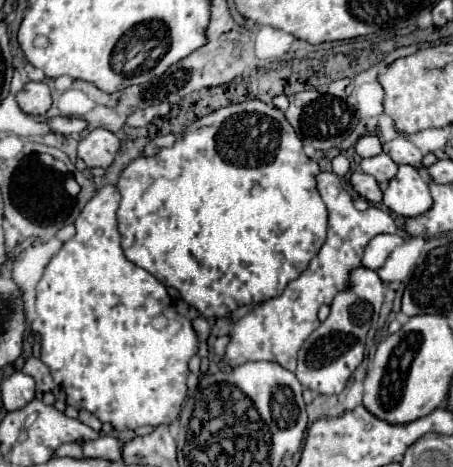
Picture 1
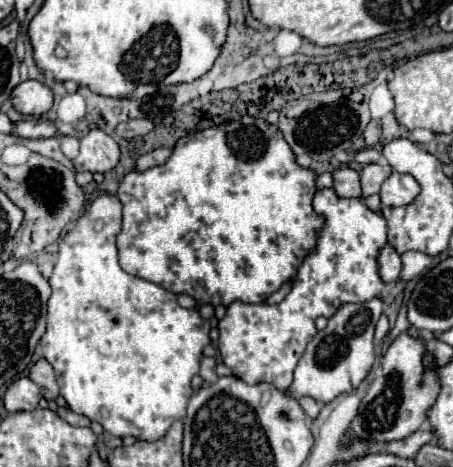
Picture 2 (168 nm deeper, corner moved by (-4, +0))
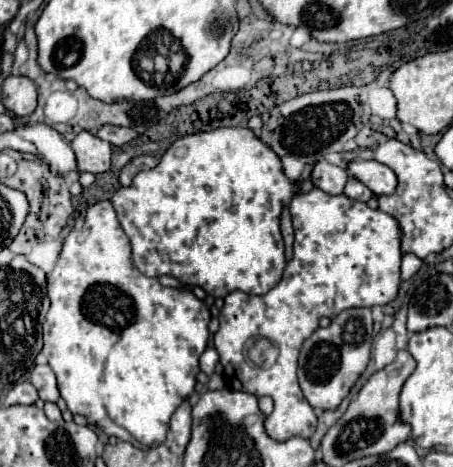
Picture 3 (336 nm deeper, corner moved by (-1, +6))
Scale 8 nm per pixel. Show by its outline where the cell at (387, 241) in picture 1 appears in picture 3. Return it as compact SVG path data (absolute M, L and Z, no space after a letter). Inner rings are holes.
M405 255L401 261L401 279L409 279L413 273L419 271L419 267L423 265L423 261L415 255Z

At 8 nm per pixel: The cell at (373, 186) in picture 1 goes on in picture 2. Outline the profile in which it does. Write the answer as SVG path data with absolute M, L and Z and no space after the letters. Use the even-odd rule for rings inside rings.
M340 167L332 171L334 179L334 191L338 191L338 197L348 199L348 197L360 197L360 175L350 169L350 167Z

